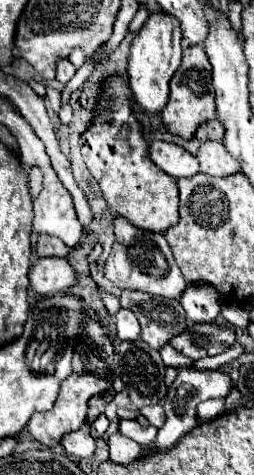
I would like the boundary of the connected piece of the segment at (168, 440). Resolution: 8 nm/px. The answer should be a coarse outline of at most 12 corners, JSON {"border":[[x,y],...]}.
{"border":[[178,366],[164,400],[166,422],[142,456],[170,450],[198,426],[196,406],[226,398],[220,370]]}

